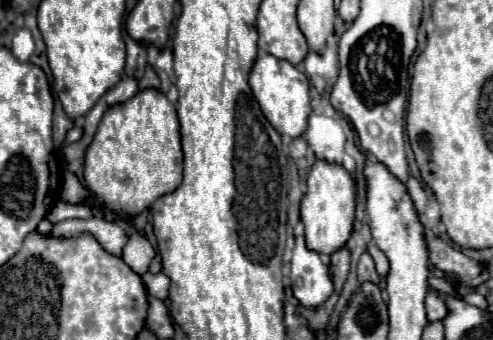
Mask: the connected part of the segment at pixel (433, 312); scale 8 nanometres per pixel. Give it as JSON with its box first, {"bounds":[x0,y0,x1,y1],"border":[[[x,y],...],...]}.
{"bounds":[427,290,449,322],"border":[[[429,290],[429,296],[427,296],[427,322],[443,320],[447,314],[449,314],[449,308],[443,302],[441,294],[437,290]]]}

